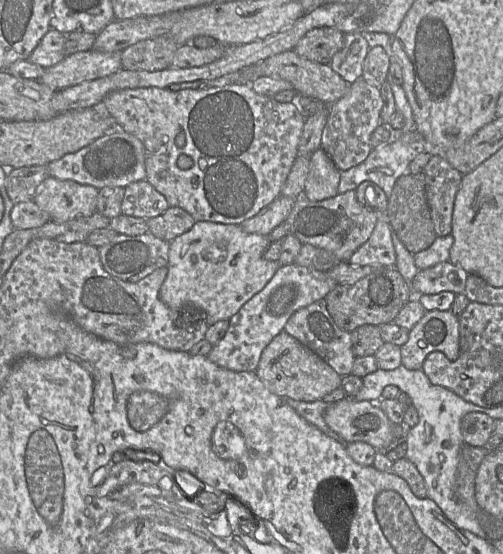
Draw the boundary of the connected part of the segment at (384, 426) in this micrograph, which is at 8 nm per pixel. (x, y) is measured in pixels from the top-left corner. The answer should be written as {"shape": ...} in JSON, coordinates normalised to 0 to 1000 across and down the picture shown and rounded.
{"shape":[[[688,717],[658,727],[644,744],[644,756],[686,800],[726,798],[750,814],[763,814],[785,798],[785,767],[753,735],[753,726]]]}

